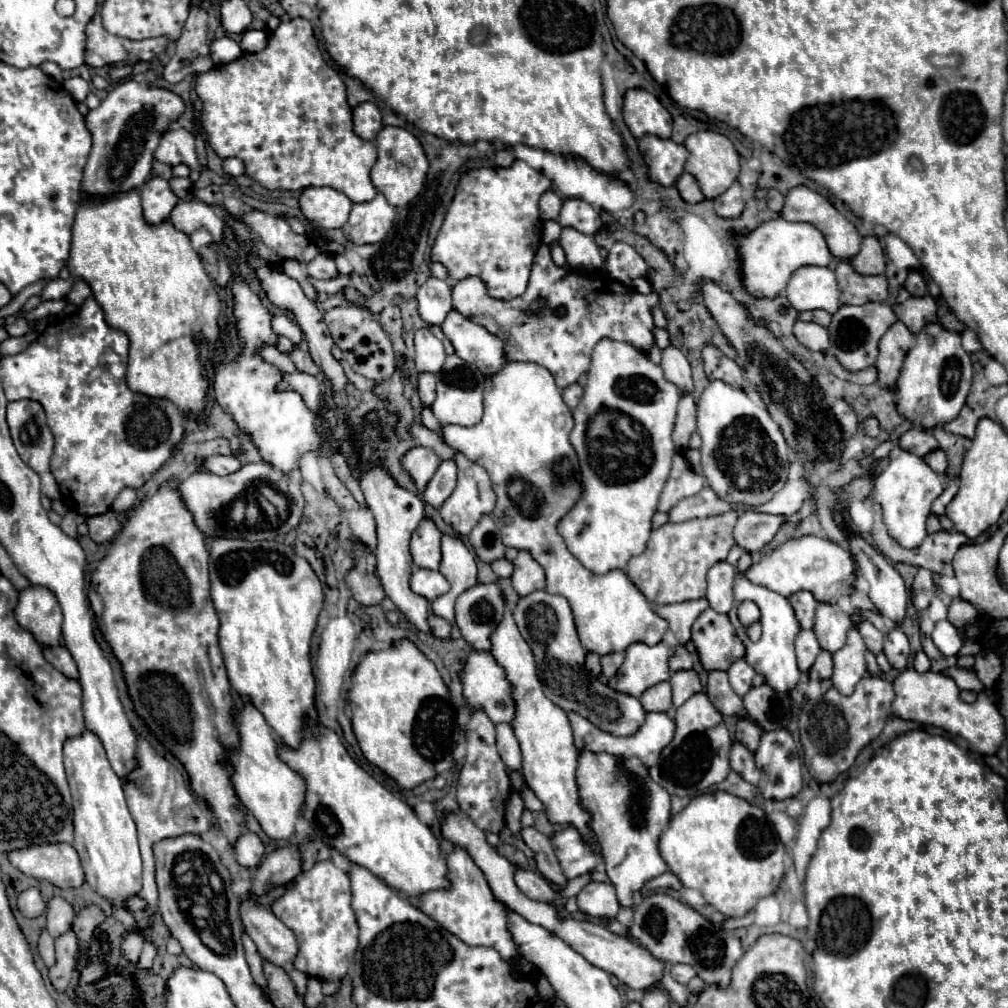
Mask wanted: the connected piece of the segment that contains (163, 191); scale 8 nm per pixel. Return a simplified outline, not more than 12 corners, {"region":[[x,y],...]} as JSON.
{"region":[[151,177],[141,187],[147,223],[161,223],[175,207],[169,181]]}

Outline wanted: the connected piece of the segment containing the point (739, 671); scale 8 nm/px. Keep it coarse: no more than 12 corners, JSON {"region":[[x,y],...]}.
{"region":[[745,659],[731,665],[729,681],[739,697],[751,689],[755,669]]}

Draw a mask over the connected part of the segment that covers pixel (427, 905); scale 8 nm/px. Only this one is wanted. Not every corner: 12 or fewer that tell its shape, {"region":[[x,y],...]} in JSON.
{"region":[[463,849],[451,851],[451,887],[417,907],[463,943],[519,951],[507,909]]}

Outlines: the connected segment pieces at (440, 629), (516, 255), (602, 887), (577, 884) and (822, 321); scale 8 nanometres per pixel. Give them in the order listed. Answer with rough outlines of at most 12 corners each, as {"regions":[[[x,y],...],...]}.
{"regions":[[[429,617],[433,635],[437,639],[447,639],[451,635],[449,621]],[[469,169],[431,249],[495,299],[527,287],[551,181]],[[591,881],[577,895],[589,917],[615,917],[619,901],[611,883]],[[515,867],[517,887],[557,909],[591,881],[591,873],[567,881],[559,891],[531,871]],[[821,309],[799,313],[801,321],[829,327],[831,313]]]}

